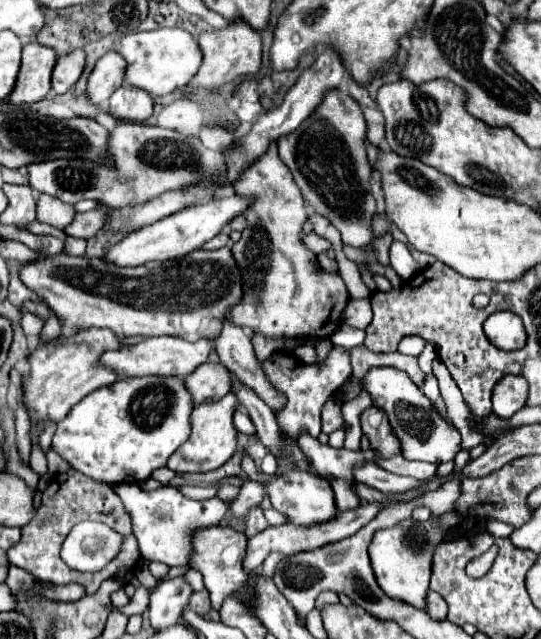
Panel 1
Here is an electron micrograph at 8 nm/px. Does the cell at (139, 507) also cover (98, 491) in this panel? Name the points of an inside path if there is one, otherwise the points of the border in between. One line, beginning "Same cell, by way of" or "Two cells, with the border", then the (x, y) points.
Two cells, with the border (115, 485), (118, 496), (120, 496), (122, 502), (125, 503), (125, 507), (129, 510), (131, 516), (131, 535), (136, 537), (143, 559)

